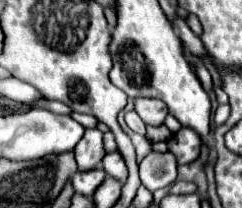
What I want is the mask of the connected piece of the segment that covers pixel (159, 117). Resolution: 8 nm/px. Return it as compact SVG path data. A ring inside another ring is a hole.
M136 98L136 112L146 124L160 126L164 124L168 108L162 100L156 100L156 98Z

